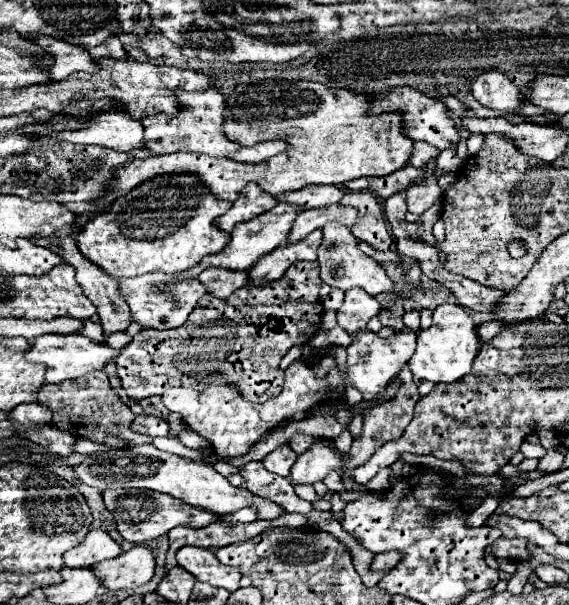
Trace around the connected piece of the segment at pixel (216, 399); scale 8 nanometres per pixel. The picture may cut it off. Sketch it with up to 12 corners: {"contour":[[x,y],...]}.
{"contour":[[298,359],[278,397],[234,385],[168,389],[162,403],[236,459],[284,421],[330,401],[328,375]]}

